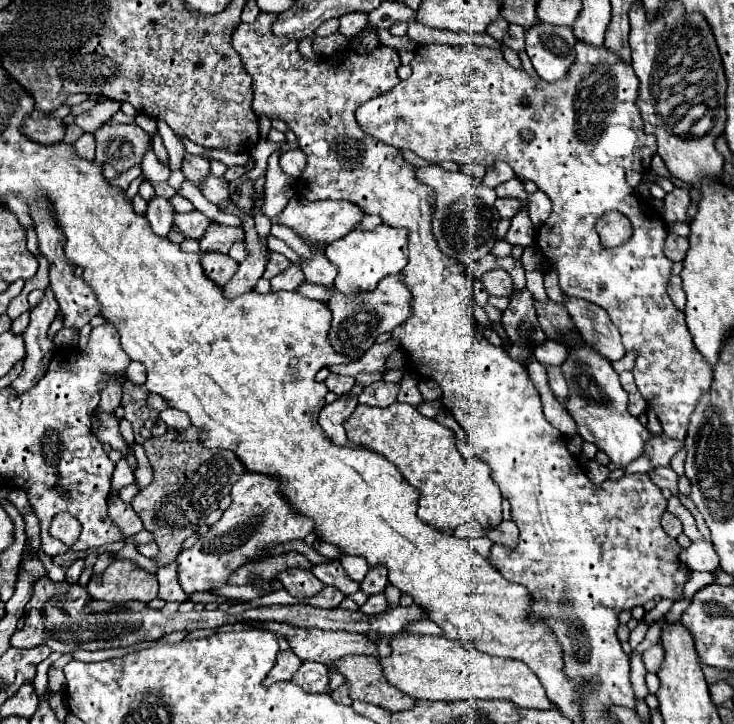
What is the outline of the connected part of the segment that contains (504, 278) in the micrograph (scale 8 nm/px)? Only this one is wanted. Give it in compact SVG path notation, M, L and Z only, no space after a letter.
M492 269L480 277L484 289L492 297L510 297L514 293L512 277L504 269Z

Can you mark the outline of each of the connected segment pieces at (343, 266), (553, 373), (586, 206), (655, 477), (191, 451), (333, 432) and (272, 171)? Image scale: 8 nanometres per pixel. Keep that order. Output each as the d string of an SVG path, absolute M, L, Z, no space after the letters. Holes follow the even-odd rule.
M378 225L374 231L350 231L336 243L330 243L324 249L324 255L338 267L338 275L334 279L334 289L342 295L354 295L362 291L374 291L376 285L388 277L396 275L408 263L408 237L404 229Z
M548 367L548 379L550 379L550 387L556 395L556 399L560 403L566 403L566 397L568 397L568 387L564 383L564 377L560 373L560 367Z
M576 41L576 61L568 71L568 77L556 83L538 81L522 67L512 67L502 57L500 49L480 45L420 45L414 51L410 67L412 75L406 81L400 81L388 93L382 93L358 107L358 125L386 145L410 149L430 163L454 161L460 165L480 163L488 167L492 161L504 161L514 169L517 177L534 181L538 189L552 199L552 215L538 229L538 245L542 253L556 263L554 269L560 277L560 289L570 297L592 301L608 311L622 335L626 351L638 353L632 369L638 391L652 403L664 433L682 441L696 399L708 393L708 387L712 385L712 367L708 367L708 361L704 361L696 351L684 313L672 305L666 293L672 261L666 259L662 251L668 234L665 221L652 213L650 207L642 207L624 179L627 171L649 171L652 155L656 153L656 143L652 135L644 133L640 111L634 107L638 79L632 67L608 47L600 45L598 49L584 41ZM524 127L534 131L534 139L530 143L520 139L520 129ZM614 209L630 219L634 231L624 245L608 249L600 245L594 225L602 213Z
M670 467L652 469L648 475L650 475L650 479L652 479L658 487L668 487L674 495L680 495L680 493L678 493L678 475L676 475Z
M196 427L182 431L168 429L164 435L150 437L144 443L144 451L154 469L154 479L148 487L140 489L130 505L142 519L144 529L154 535L158 545L154 563L158 567L174 563L182 551L182 543L206 525L206 517L218 509L220 499L230 493L232 485L244 473L242 463L238 463L232 451L212 451L200 447L200 443L196 443L198 435L200 431L196 431Z
M342 395L340 399L336 399L334 403L326 405L322 411L320 411L320 417L318 417L318 423L320 427L324 429L324 433L336 443L336 445L342 445L342 447L358 447L358 445L352 445L348 439L346 439L346 431L344 431L344 421L348 419L348 415L352 415L354 407L358 405L358 397L356 395Z
M278 149L268 157L268 171L266 171L266 185L264 185L266 199L262 207L252 207L250 217L254 217L256 213L264 213L266 217L272 219L286 207L288 199L296 195L296 187L294 187L296 181L288 179L288 175L280 171L278 157L280 157Z

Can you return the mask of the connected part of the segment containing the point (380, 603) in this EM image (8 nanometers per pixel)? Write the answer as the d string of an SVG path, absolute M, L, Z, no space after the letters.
M372 595L368 597L368 601L360 607L360 611L364 615L378 615L386 611L386 597L384 595Z

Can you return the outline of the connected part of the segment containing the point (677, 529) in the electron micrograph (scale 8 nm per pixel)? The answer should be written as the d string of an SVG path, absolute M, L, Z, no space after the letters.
M664 513L664 517L662 517L662 527L664 527L666 533L670 533L670 535L674 535L674 537L678 537L678 535L682 533L682 523L680 523L680 519L678 519L676 515L672 515L672 513Z

